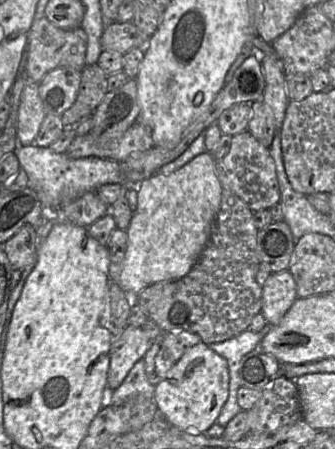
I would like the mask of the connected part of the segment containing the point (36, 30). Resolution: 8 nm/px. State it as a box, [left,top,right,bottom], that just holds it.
[25,16,87,83]

